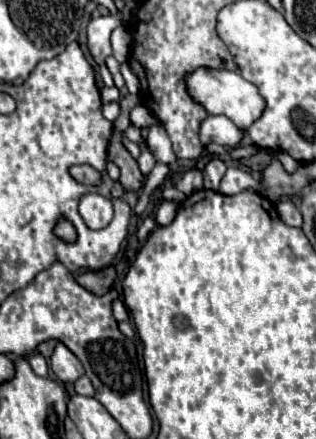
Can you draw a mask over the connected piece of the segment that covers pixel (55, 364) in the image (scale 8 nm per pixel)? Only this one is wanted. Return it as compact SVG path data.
M57 343L49 365L51 365L55 377L63 383L75 383L77 377L81 377L85 373L81 361L63 343Z

